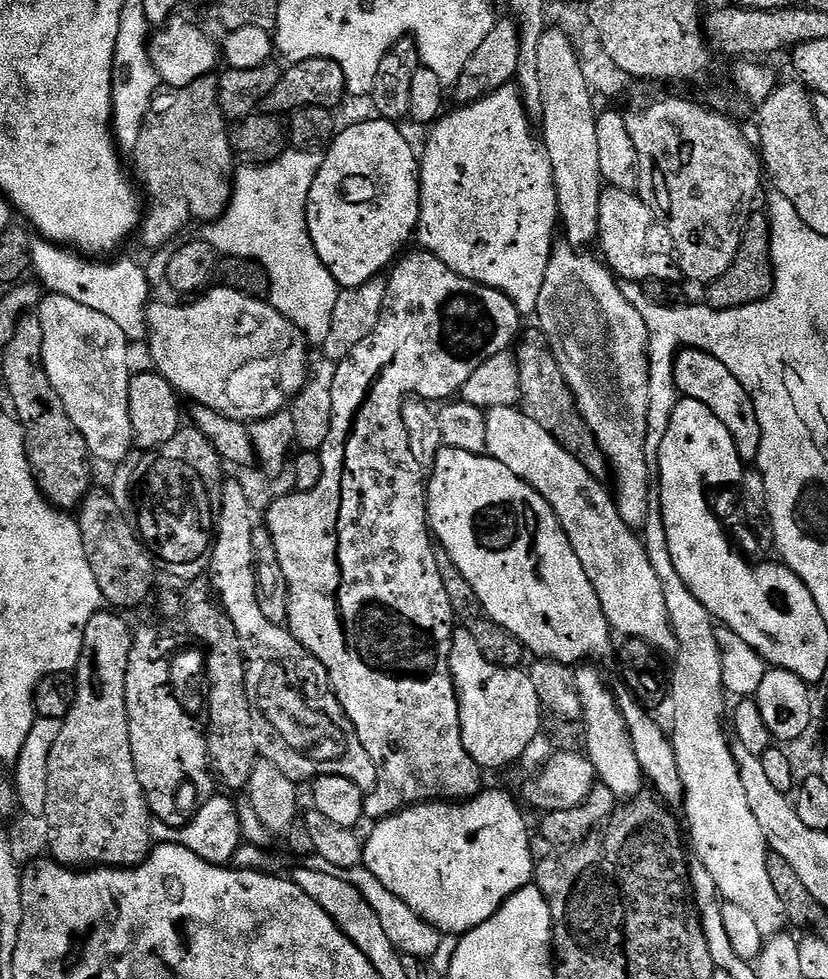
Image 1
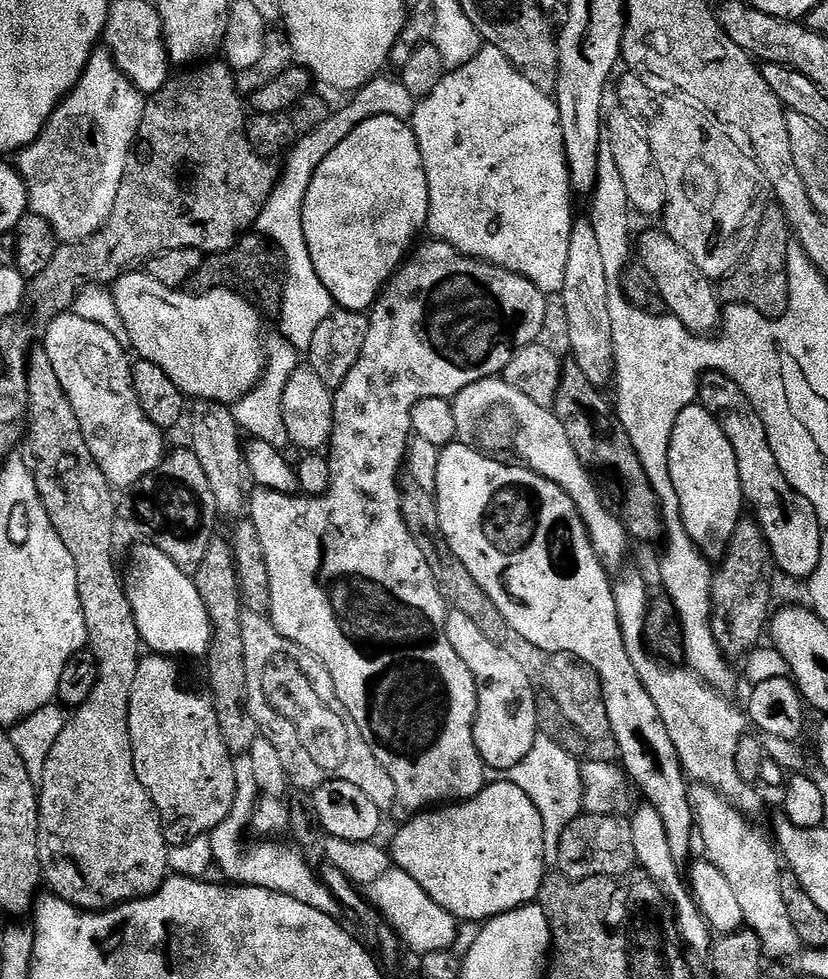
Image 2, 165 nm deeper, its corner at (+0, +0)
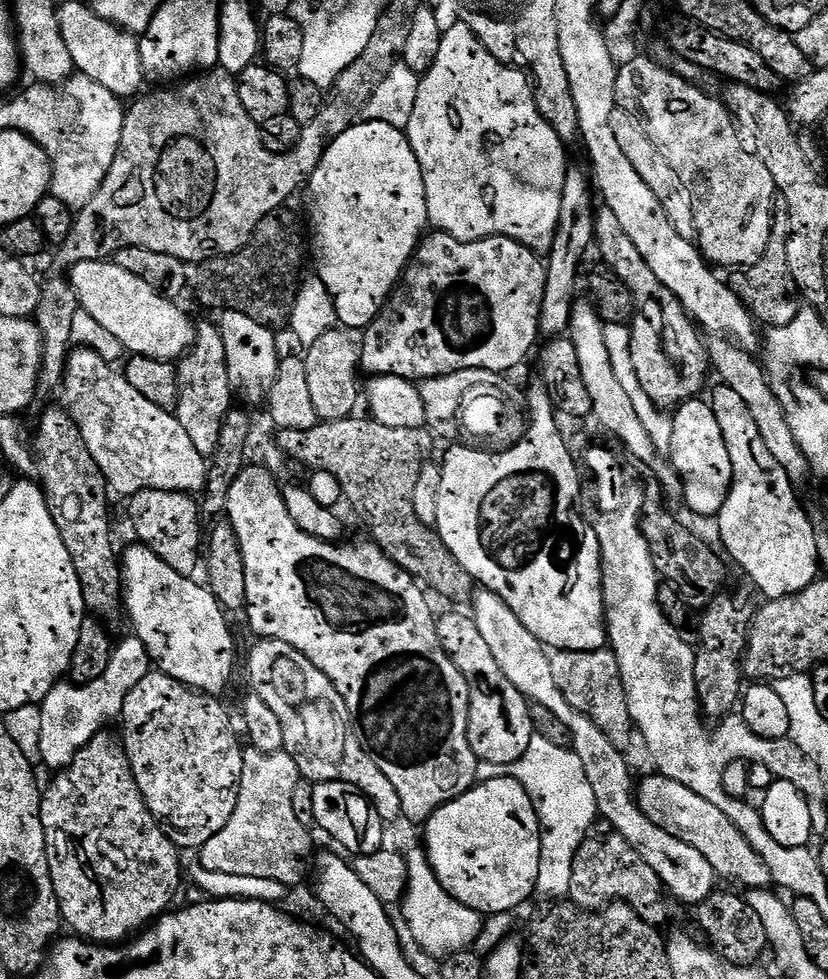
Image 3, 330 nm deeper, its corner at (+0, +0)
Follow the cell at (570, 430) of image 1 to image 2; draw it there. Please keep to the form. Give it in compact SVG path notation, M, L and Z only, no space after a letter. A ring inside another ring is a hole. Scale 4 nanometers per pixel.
M568 362L561 367L560 385L556 391L554 411L558 422L566 430L566 438L570 438L570 446L578 454L578 458L589 470L605 468L616 475L620 483L620 492L624 495L624 509L619 509L618 515L624 521L624 528L633 541L641 540L644 544L652 544L664 535L664 519L660 513L660 503L650 486L650 478L642 470L634 448L630 446L630 438L625 434L619 419L608 409L604 401L605 393L593 386L578 370L574 362Z

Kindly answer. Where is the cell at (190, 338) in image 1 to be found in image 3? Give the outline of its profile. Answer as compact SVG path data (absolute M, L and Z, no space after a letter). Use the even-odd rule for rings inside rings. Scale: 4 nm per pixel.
M87 260L71 265L70 279L81 309L98 318L118 342L122 342L125 353L132 356L145 356L155 360L179 361L196 340L196 324L175 299L154 290L142 278L122 270L115 262L108 260Z

